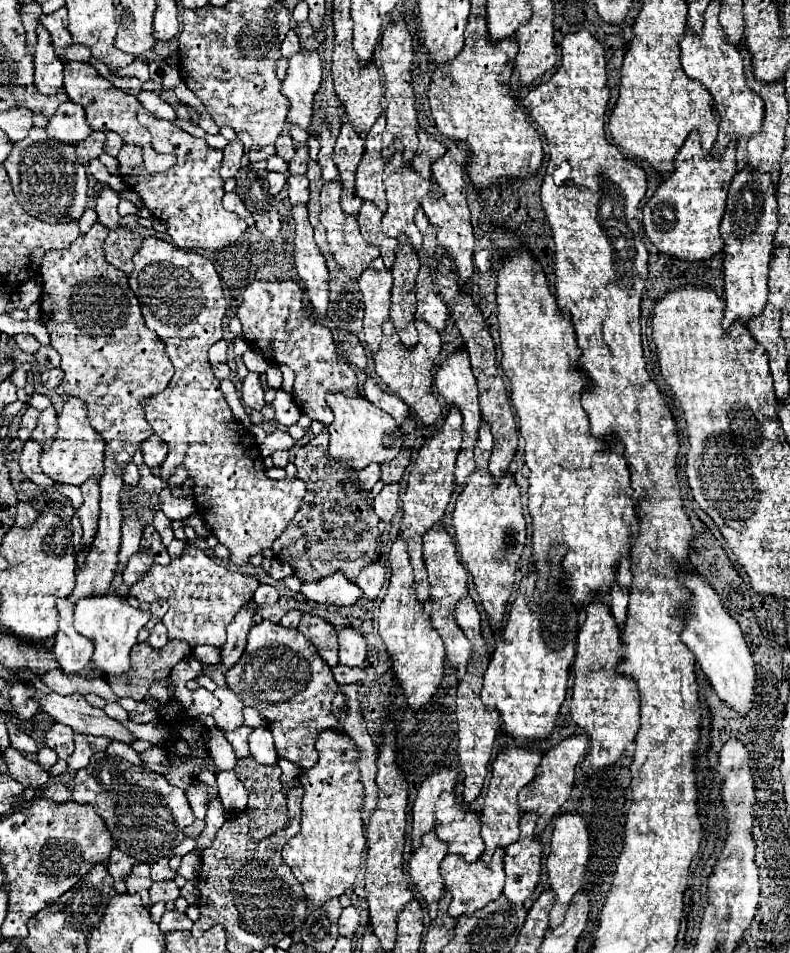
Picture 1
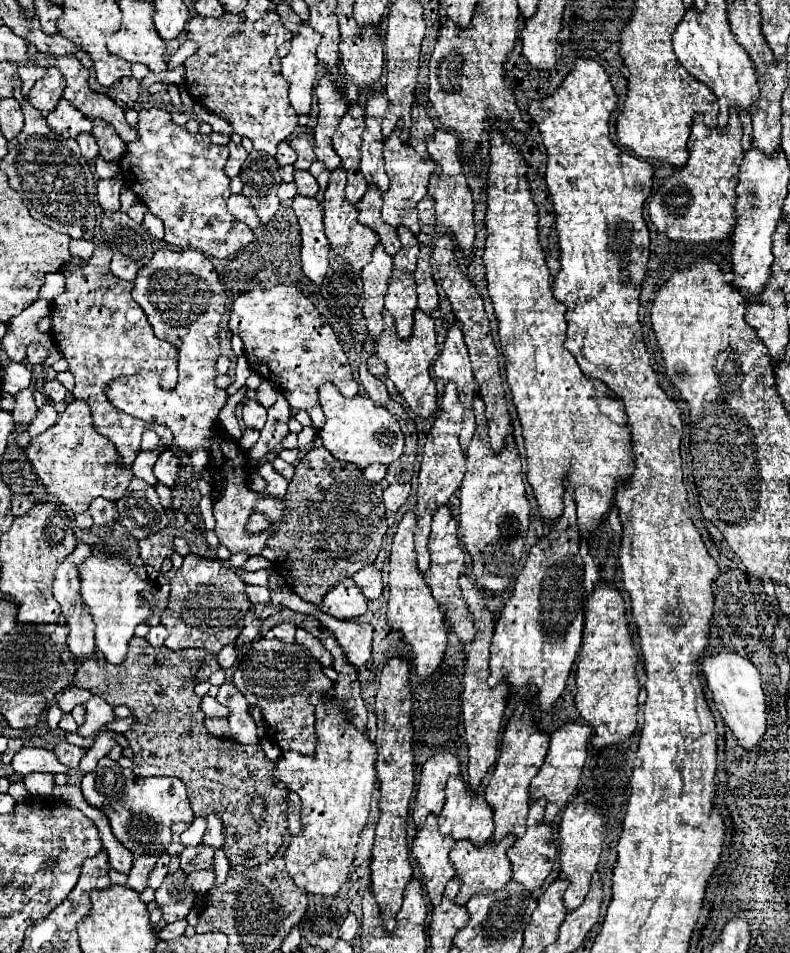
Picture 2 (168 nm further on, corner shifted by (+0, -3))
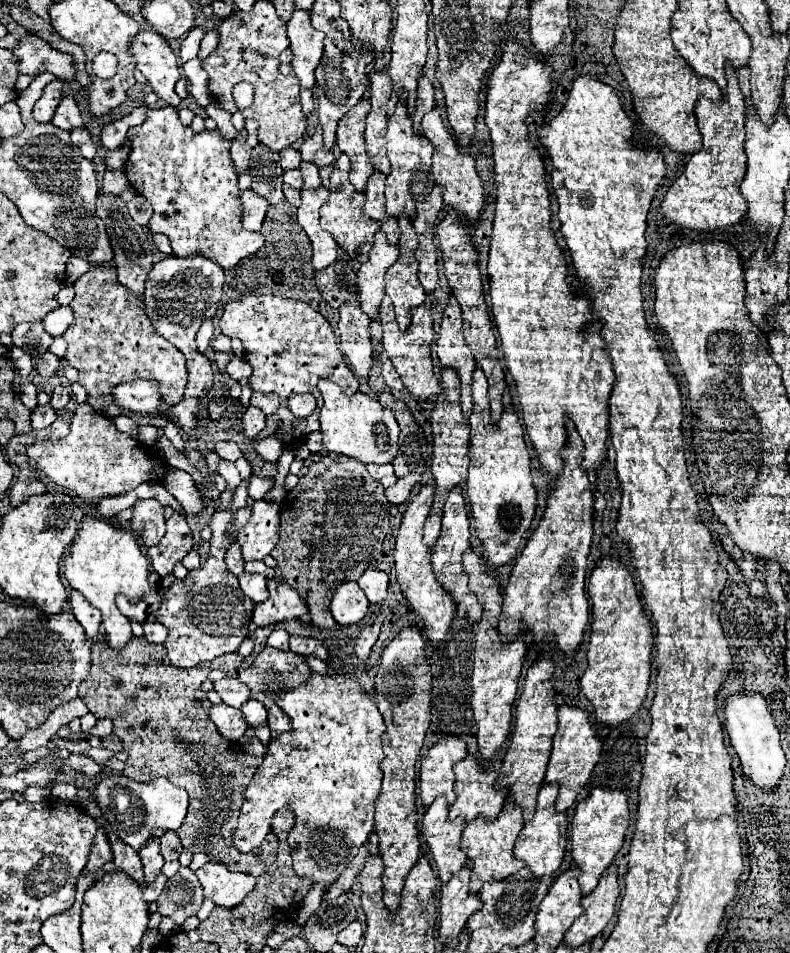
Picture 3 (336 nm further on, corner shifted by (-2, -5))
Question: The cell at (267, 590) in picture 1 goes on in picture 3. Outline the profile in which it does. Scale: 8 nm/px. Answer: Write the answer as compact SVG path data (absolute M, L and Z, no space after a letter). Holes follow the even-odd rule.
M243 572L239 576L239 586L255 604L267 600L267 578L263 574Z

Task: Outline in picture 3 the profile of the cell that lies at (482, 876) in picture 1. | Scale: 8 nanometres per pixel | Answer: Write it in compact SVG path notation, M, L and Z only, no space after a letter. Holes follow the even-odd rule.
M507 800L501 814L487 822L485 818L477 818L477 820L471 820L463 832L463 838L461 838L461 848L465 848L469 860L471 860L471 892L475 894L487 880L503 880L505 876L511 876L515 874L517 870L521 870L525 864L519 862L515 856L513 856L513 844L517 840L517 834L521 832L523 828L523 816L521 816L521 810L515 802Z

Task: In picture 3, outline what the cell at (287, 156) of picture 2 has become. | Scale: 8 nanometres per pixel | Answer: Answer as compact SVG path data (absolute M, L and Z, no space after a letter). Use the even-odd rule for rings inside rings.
M283 148L279 152L279 156L281 156L281 168L283 170L295 170L301 164L301 154L295 148Z

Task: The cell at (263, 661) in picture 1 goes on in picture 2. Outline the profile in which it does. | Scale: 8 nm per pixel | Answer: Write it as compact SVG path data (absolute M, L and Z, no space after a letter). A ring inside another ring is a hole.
M261 638L239 656L239 664L231 682L251 706L263 712L267 722L267 738L273 744L277 744L283 752L295 750L305 756L315 752L315 706L309 702L309 696L319 694L329 698L333 682L323 674L323 666L309 654L309 650L305 650L305 646L285 644L277 638Z

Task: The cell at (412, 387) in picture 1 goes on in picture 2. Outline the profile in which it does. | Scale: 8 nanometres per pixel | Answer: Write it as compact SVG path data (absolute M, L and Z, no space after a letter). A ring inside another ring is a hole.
M385 310L383 312L383 332L377 340L375 354L385 362L387 378L393 380L393 384L397 386L399 394L409 404L409 408L415 410L417 416L421 416L421 418L435 416L435 412L437 412L437 390L435 390L435 382L431 380L429 368L431 368L431 362L437 358L437 334L435 334L435 324L433 324L431 316L421 314L421 310L415 310L413 334L409 340L401 340L395 332L393 316Z

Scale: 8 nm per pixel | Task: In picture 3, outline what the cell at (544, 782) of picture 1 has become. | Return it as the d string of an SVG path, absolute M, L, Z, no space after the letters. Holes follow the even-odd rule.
M563 704L559 708L559 730L553 738L551 760L549 760L549 768L545 774L545 782L559 782L559 798L555 802L557 812L565 812L575 804L581 788L587 784L595 764L599 762L603 742L595 730L597 726L591 720L591 714L587 710L569 706L569 704Z

